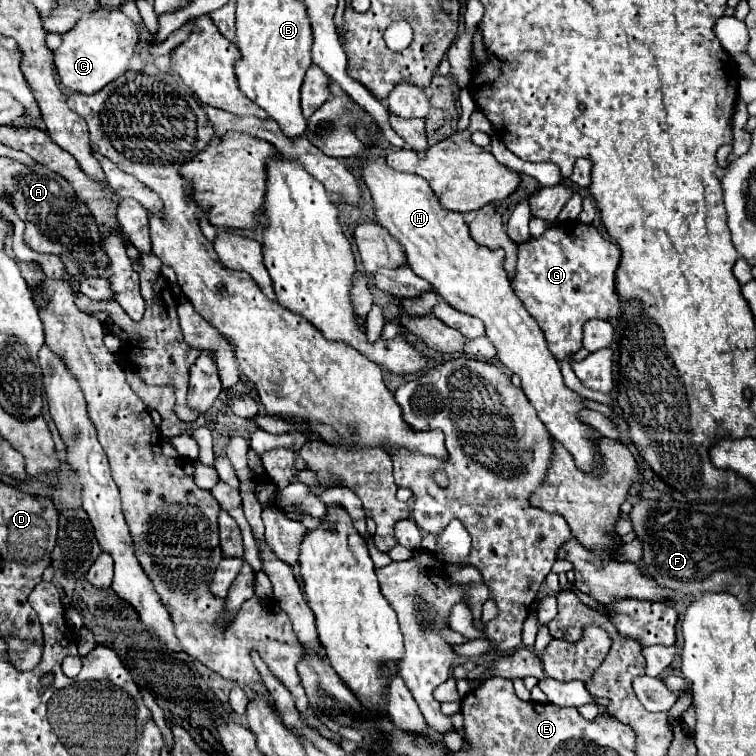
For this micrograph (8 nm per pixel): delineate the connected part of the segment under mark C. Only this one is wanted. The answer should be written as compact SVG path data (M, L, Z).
M120 10L84 16L70 32L64 34L62 46L54 52L54 68L60 76L60 82L74 92L86 96L96 94L106 84L126 74L138 40L138 28Z

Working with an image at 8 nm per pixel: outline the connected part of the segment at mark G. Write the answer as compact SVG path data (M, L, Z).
M558 222L550 226L542 236L528 238L526 242L520 242L516 246L518 246L518 260L512 278L512 288L516 296L522 300L524 308L540 324L542 332L546 334L548 348L558 360L564 360L582 348L584 322L592 318L620 320L622 298L616 292L616 268L620 264L620 248L614 242L606 240L594 224Z

